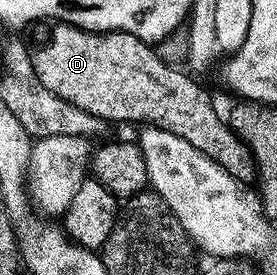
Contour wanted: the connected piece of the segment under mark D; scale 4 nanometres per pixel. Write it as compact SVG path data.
M57 23L50 33L45 47L35 51L33 64L35 73L55 97L71 101L79 109L91 113L97 119L125 123L128 119L143 119L146 124L153 124L163 130L169 130L193 145L211 161L217 162L223 169L240 183L252 184L255 179L253 154L247 144L241 140L229 126L223 115L213 108L209 95L192 79L192 74L184 75L176 71L176 66L162 59L150 44L126 31L85 31L82 27L70 27L67 23Z

